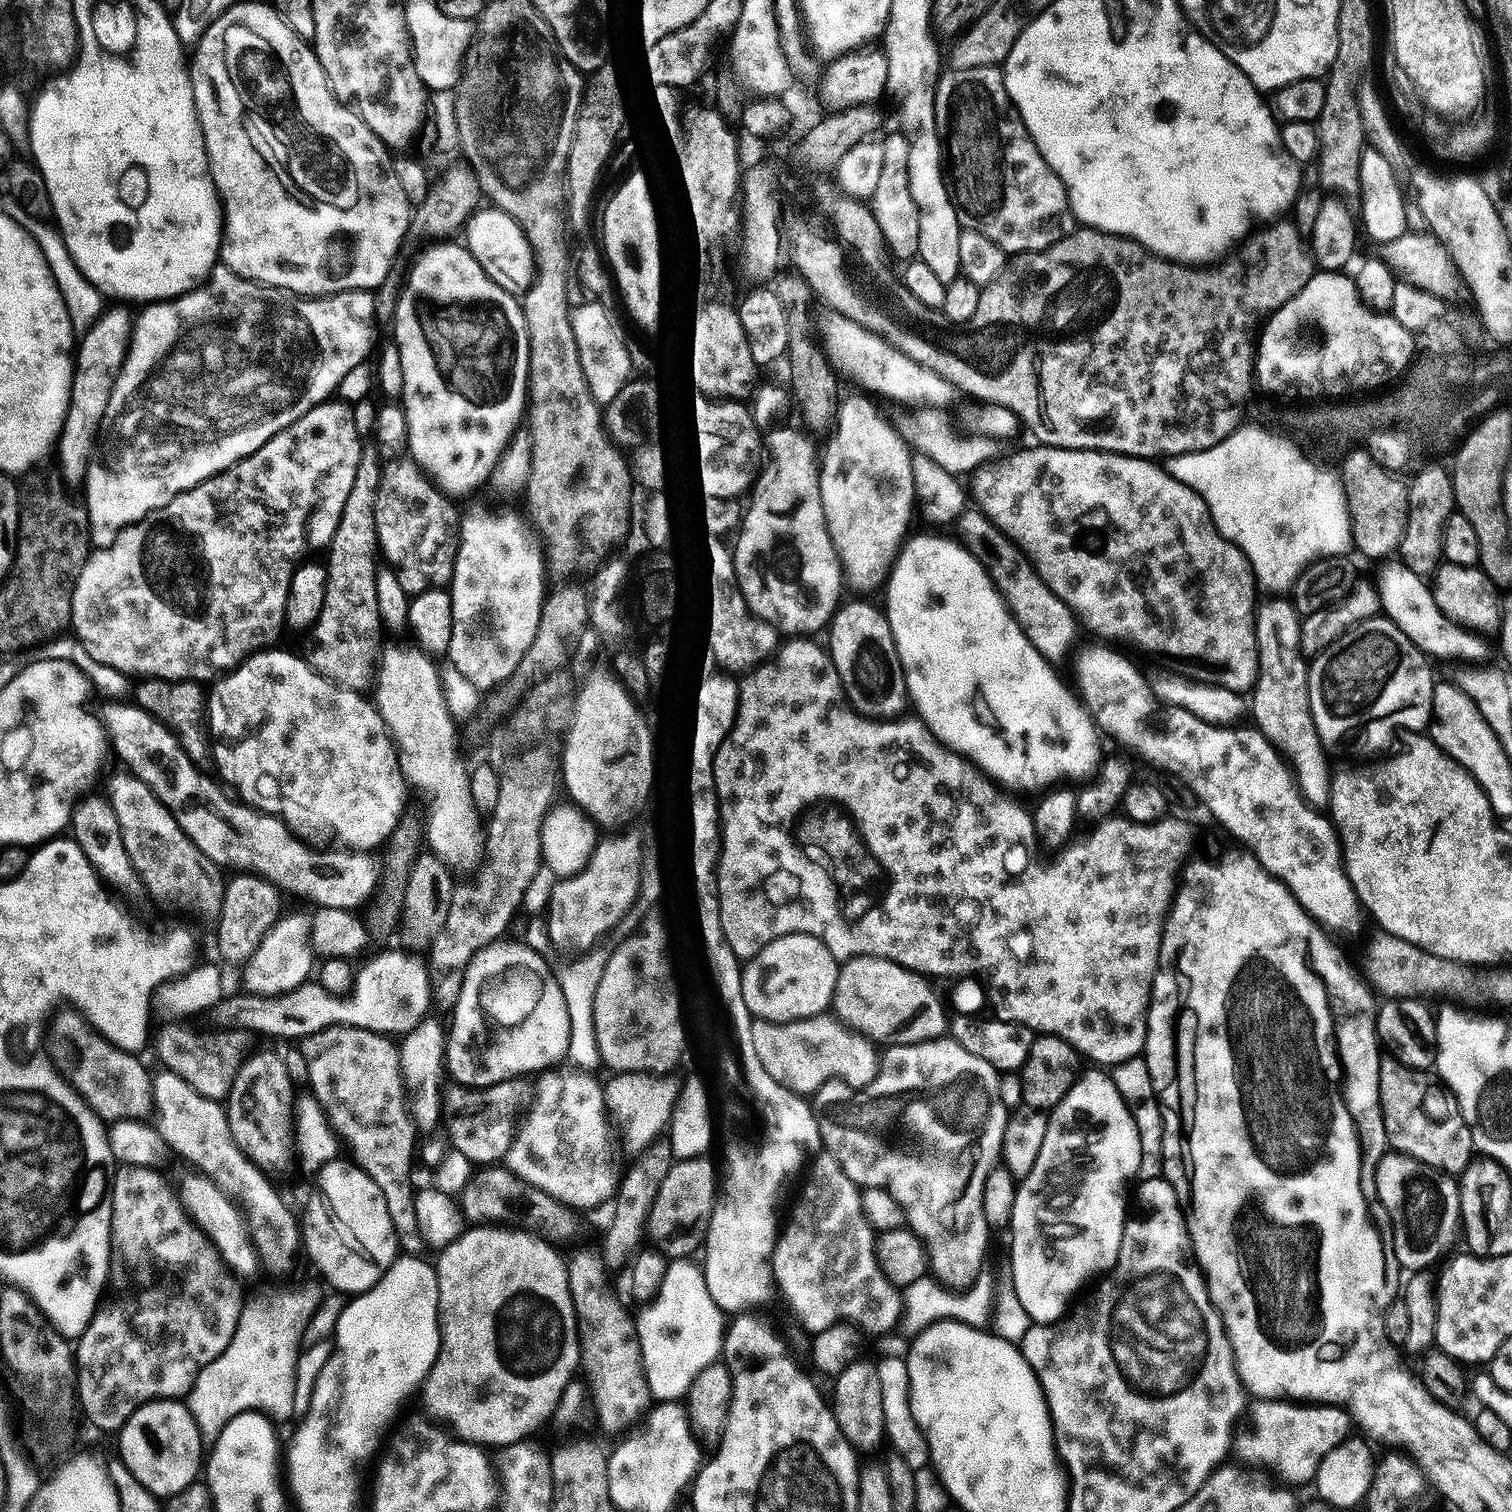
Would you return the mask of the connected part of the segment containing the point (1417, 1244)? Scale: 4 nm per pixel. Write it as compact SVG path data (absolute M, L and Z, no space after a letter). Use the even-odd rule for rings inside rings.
M1388 1150L1381 1156L1376 1167L1376 1199L1386 1210L1392 1227L1396 1261L1412 1274L1431 1269L1462 1224L1457 1181L1447 1172L1426 1166L1404 1152Z

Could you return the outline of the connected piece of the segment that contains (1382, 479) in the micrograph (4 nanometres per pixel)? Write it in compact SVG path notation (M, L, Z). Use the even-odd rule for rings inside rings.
M1351 457L1345 462L1342 466L1342 483L1348 498L1355 551L1360 551L1375 562L1391 557L1399 549L1406 530L1408 484L1363 457Z

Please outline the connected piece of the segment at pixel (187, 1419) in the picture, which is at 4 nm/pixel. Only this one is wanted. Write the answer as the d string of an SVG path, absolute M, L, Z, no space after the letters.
M179 1399L149 1400L130 1414L119 1430L118 1439L119 1460L152 1496L167 1498L197 1483L204 1444L187 1403Z

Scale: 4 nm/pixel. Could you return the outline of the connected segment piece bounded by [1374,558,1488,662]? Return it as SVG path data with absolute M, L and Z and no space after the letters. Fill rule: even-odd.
M1399 558L1389 559L1379 565L1380 573L1374 579L1376 593L1380 595L1380 607L1383 615L1406 634L1418 646L1421 652L1429 657L1468 658L1470 662L1484 662L1488 656L1488 648L1481 637L1466 631L1454 623L1442 610L1438 610L1438 602L1434 602L1429 581L1425 577L1414 574Z

